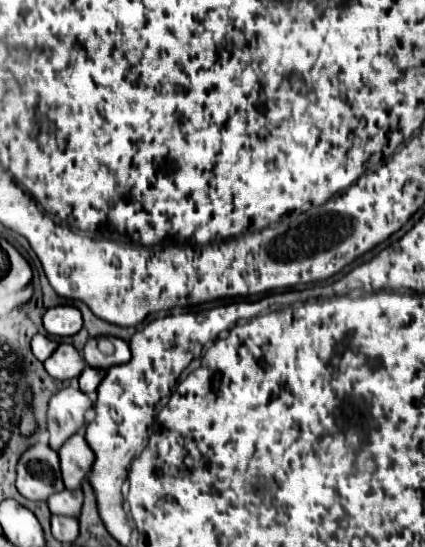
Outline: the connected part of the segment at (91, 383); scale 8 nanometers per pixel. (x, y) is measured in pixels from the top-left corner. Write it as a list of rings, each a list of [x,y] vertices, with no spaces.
[[[86,367],[86,369],[82,371],[82,375],[80,375],[80,389],[82,389],[84,393],[96,391],[96,389],[98,389],[98,385],[102,383],[104,375],[106,375],[106,371],[102,371],[102,369]]]

